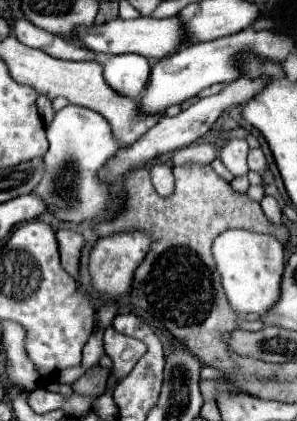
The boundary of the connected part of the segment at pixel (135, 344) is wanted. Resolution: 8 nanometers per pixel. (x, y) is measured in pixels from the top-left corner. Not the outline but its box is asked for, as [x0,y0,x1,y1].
[104,325,146,381]

